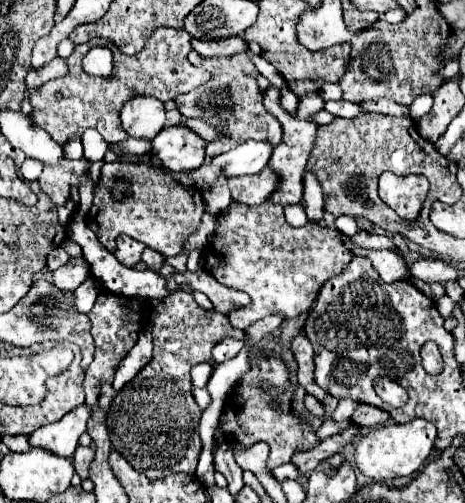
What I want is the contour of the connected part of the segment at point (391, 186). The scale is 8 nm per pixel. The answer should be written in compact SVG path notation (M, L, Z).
M383 173L379 181L379 197L405 219L415 219L429 191L429 181L423 175Z

